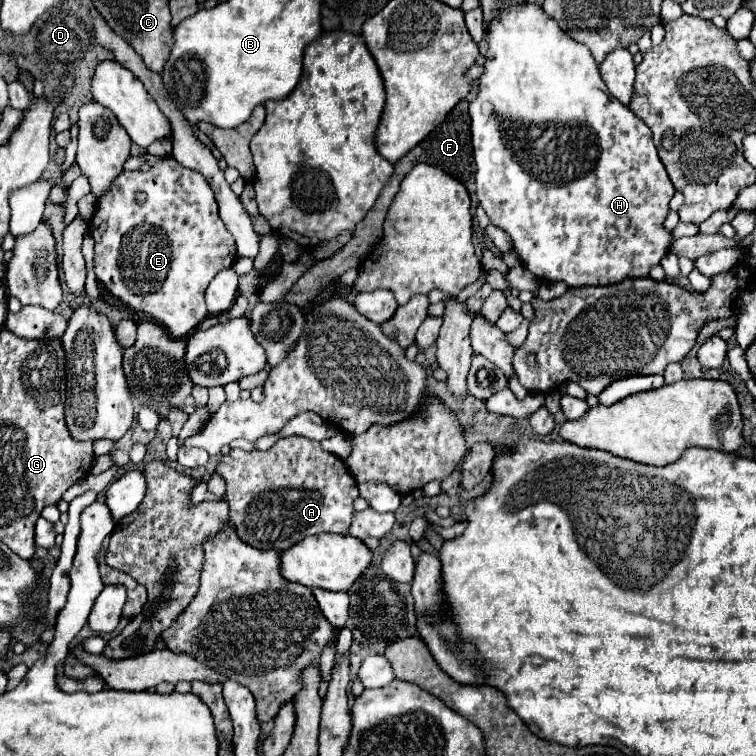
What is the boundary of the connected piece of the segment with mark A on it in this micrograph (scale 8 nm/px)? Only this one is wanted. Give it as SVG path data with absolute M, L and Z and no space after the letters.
M288 436L274 444L274 448L260 452L260 450L240 450L234 448L226 454L218 468L218 474L226 480L226 500L230 504L230 522L234 524L242 542L258 548L258 550L276 550L284 552L292 548L306 536L332 532L332 534L346 534L352 524L352 502L360 496L356 480L348 474L348 468L342 458L324 452L316 440L308 440L304 436Z

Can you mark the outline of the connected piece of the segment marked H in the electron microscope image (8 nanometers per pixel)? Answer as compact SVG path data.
M532 4L514 6L488 26L488 52L484 66L486 72L480 76L478 98L470 102L470 118L472 118L474 162L476 162L476 188L478 188L476 194L490 222L502 228L512 238L514 250L520 254L524 266L540 280L560 280L576 288L576 286L608 286L608 284L618 284L626 278L646 278L648 272L660 264L660 260L668 254L672 246L672 232L664 228L664 220L670 212L668 204L676 192L664 164L658 158L650 128L642 124L642 120L638 120L628 106L620 104L608 92L590 50L584 44L578 44L576 40L566 36L560 30L560 26L552 18L544 16L542 8L538 6Z

